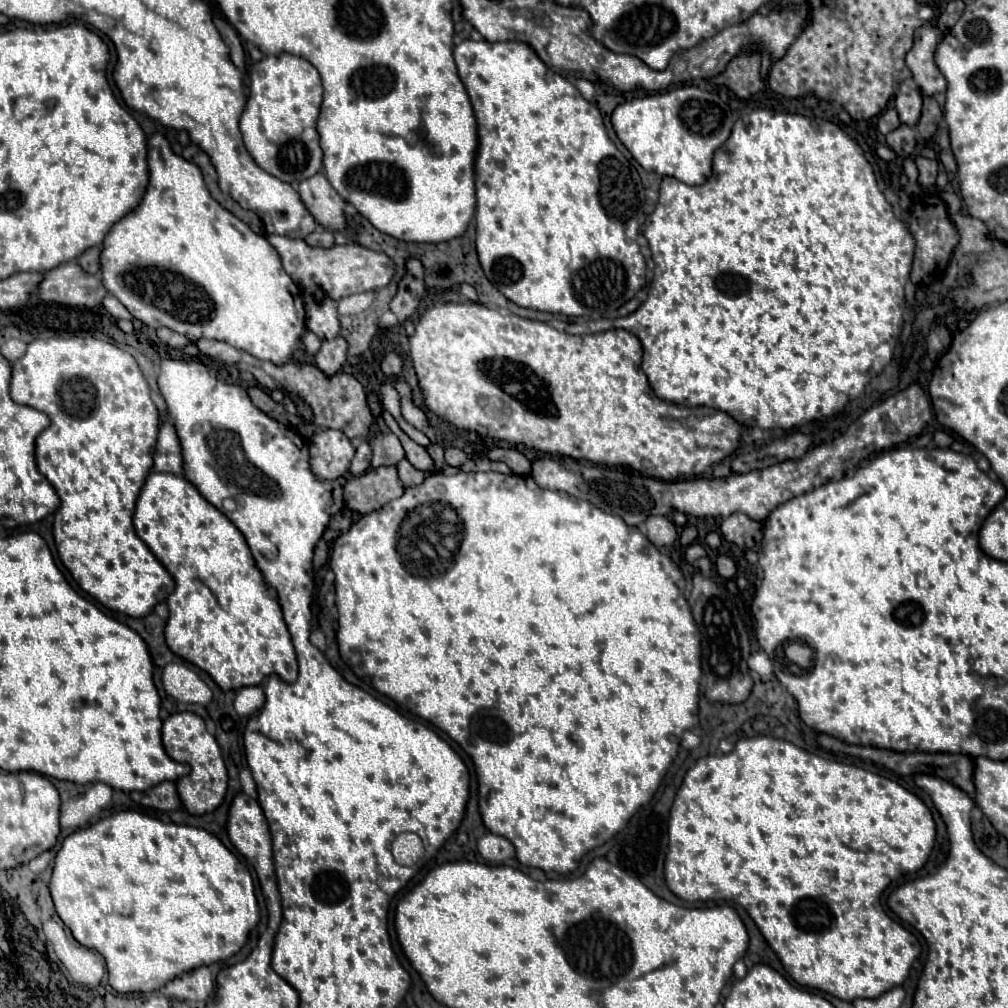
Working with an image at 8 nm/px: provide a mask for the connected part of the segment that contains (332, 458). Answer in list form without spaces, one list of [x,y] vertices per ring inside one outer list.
[[[323,429],[313,435],[309,447],[309,465],[319,481],[335,481],[345,475],[355,455],[351,441],[343,431]]]

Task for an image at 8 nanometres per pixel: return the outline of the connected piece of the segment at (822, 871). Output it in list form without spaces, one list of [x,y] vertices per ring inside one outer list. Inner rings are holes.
[[[759,735],[749,739],[739,739],[735,743],[735,749],[727,755],[715,755],[707,761],[699,761],[693,769],[687,771],[683,785],[679,793],[675,795],[671,815],[669,815],[669,855],[665,863],[665,881],[667,887],[685,901],[735,901],[741,907],[747,909],[763,937],[767,939],[769,947],[777,953],[781,959],[785,971],[803,987],[825,991],[833,997],[839,997],[843,1001],[853,1001],[859,997],[879,997],[885,991],[893,989],[895,985],[901,985],[911,969],[911,963],[917,959],[921,945],[913,933],[909,933],[905,927],[895,923],[879,903],[879,895],[883,889],[899,879],[901,875],[915,873],[923,867],[927,861],[931,849],[935,843],[935,823],[931,817],[931,811],[925,807],[925,803],[903,789],[899,783],[885,779],[877,773],[871,773],[867,769],[845,765],[834,759],[824,758],[820,755],[809,753],[805,749],[795,747],[789,741]],[[675,853],[679,857],[685,857],[681,865],[673,863]]]

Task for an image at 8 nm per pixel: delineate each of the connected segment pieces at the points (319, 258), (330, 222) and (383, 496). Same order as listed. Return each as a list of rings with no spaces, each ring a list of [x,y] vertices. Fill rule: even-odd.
[[[267,235],[267,239],[279,251],[285,271],[291,275],[291,279],[297,283],[301,291],[313,293],[319,287],[327,293],[329,299],[335,299],[335,301],[353,293],[385,287],[395,271],[393,261],[385,253],[375,253],[355,243],[333,245],[325,249],[325,247],[309,247],[303,239],[291,239],[283,235],[271,235],[271,237]]]
[[[323,173],[303,179],[297,187],[297,193],[303,205],[319,221],[321,227],[329,231],[345,229],[345,215],[343,215],[345,201],[335,193],[335,189],[331,187],[331,183]]]
[[[395,465],[377,467],[377,473],[363,473],[359,479],[351,479],[345,483],[345,505],[359,513],[379,509],[381,505],[389,503],[393,497],[399,497],[399,495],[403,495],[403,485],[399,481]]]

